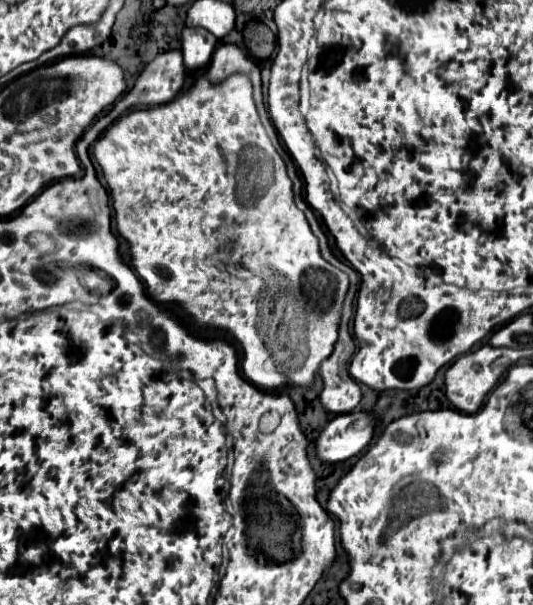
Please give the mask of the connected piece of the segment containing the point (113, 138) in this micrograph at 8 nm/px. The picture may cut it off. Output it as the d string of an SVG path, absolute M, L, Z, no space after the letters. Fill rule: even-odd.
M231 75L219 84L199 77L197 83L175 101L123 115L97 139L92 149L113 195L117 229L129 241L133 269L145 283L151 299L157 303L177 301L195 317L197 325L229 331L241 345L243 373L257 387L271 391L295 383L309 387L313 375L319 371L319 363L331 355L337 341L339 309L349 279L319 255L319 243L305 215L295 207L291 195L281 195L291 193L291 179L257 111L251 107L253 91L245 75ZM295 287L315 287L315 305L311 291L307 305L295 299ZM253 359L261 359L263 365L253 365Z

